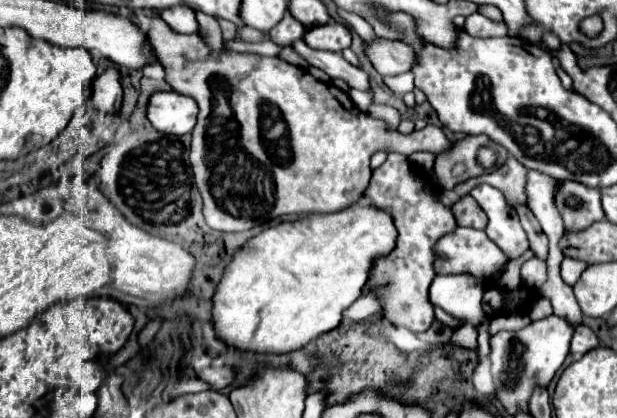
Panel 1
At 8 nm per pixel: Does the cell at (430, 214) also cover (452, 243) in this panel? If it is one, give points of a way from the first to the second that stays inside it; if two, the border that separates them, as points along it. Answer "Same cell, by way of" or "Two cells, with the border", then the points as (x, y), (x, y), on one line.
Two cells, with the border (437, 274), (435, 270), (437, 261), (436, 243), (443, 237), (443, 234), (453, 233), (453, 230), (456, 230), (459, 226)

